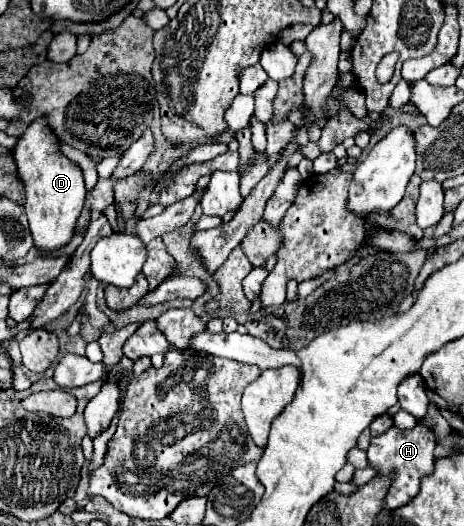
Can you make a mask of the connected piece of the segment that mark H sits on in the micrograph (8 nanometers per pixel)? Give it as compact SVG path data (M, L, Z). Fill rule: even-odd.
M420 424L412 430L400 430L394 426L388 432L384 432L382 436L376 436L370 440L370 446L366 450L368 464L378 472L396 474L396 480L392 482L392 486L386 494L388 510L396 510L396 508L408 504L420 490L420 478L434 472L434 446L436 446L436 438L434 438L432 430L428 430Z

